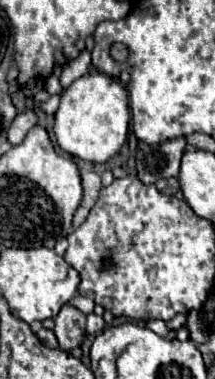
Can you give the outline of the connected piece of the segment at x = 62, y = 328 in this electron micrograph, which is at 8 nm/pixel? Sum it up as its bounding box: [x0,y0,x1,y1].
[54,305,86,351]

